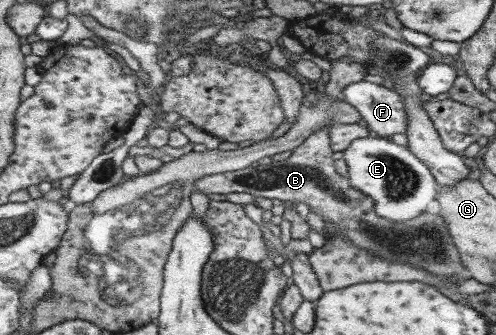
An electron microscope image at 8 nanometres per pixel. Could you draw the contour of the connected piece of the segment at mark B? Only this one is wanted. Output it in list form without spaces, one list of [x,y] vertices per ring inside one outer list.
[[[325,126],[307,138],[303,144],[293,150],[285,161],[272,161],[269,165],[247,167],[240,171],[202,177],[196,182],[195,190],[202,194],[247,193],[269,200],[303,203],[309,205],[324,223],[340,228],[340,235],[353,241],[353,245],[367,249],[383,261],[407,261],[417,269],[425,269],[437,277],[461,277],[471,279],[467,268],[461,262],[457,246],[453,245],[449,233],[446,233],[445,221],[438,213],[423,210],[410,221],[390,223],[378,217],[373,199],[354,189],[349,176],[341,175],[335,169],[335,155],[331,141],[331,127]]]

